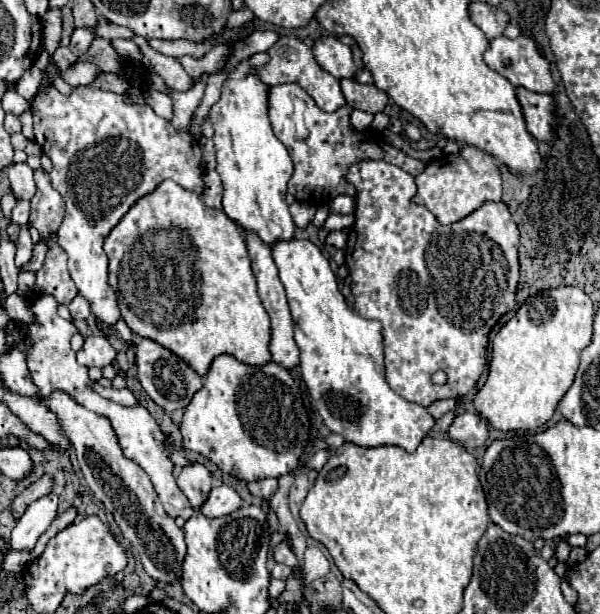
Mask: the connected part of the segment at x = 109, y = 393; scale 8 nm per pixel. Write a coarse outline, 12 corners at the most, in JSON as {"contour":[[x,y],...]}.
{"contour":[[99,381],[89,385],[109,401],[131,407],[137,403],[129,389],[103,387]]}

